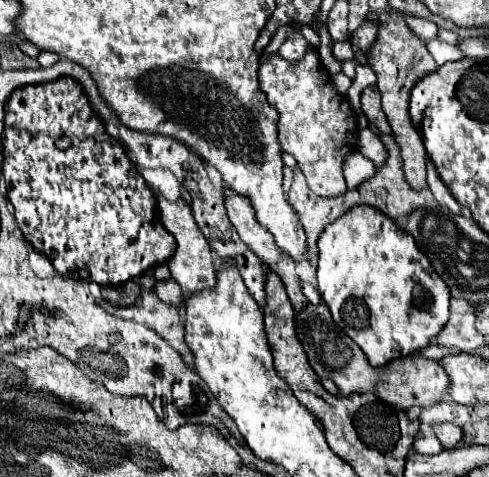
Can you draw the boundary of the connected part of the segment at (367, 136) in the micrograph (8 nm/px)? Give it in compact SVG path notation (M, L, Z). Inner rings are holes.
M369 128L359 132L359 152L367 156L375 166L381 166L387 160L387 148L379 142L379 136Z

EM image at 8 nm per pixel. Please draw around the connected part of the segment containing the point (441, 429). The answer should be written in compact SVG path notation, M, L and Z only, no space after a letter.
M447 422L445 424L433 424L433 430L445 448L455 446L463 438L463 430L455 424L447 424Z

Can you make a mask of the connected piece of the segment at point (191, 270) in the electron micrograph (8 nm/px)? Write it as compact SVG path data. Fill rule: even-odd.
M157 194L157 204L159 204L159 210L161 210L163 226L167 228L167 232L173 234L173 238L177 242L177 250L171 256L171 260L167 262L169 270L173 274L173 280L177 284L181 284L183 290L189 292L189 294L199 292L199 290L205 290L205 288L213 288L215 282L217 282L217 272L215 272L211 248L209 248L205 236L201 234L199 226L193 220L193 214L191 214L189 204L185 204L185 200L181 200L181 198L177 202L169 202L161 194Z

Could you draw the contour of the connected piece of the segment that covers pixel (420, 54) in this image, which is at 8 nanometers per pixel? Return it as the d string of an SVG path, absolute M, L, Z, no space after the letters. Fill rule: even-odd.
M367 12L367 22L377 22L379 32L375 42L371 44L367 52L367 62L377 74L377 88L383 98L383 112L387 114L387 120L393 128L393 136L401 146L401 156L405 162L405 176L407 182L413 184L413 188L425 188L425 146L421 136L417 134L415 126L411 124L409 116L409 96L413 90L413 84L417 84L423 76L433 74L439 66L435 64L433 56L429 54L425 42L407 26L405 16L399 12Z

